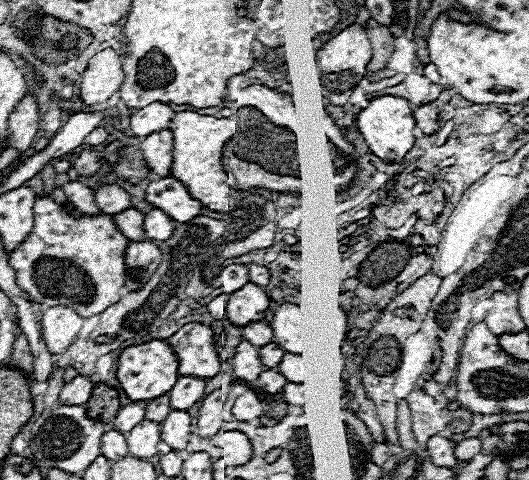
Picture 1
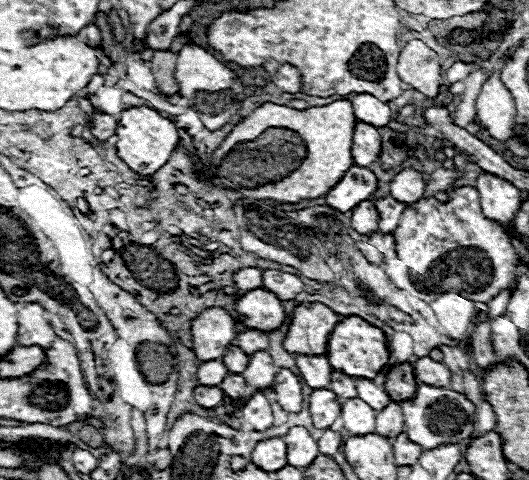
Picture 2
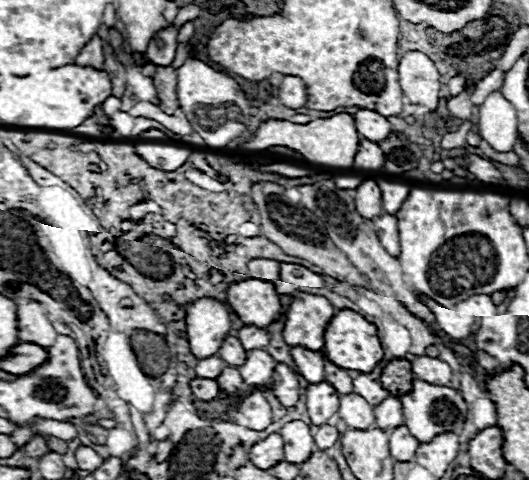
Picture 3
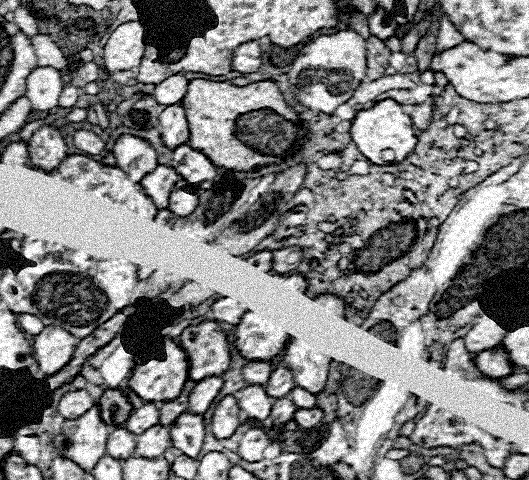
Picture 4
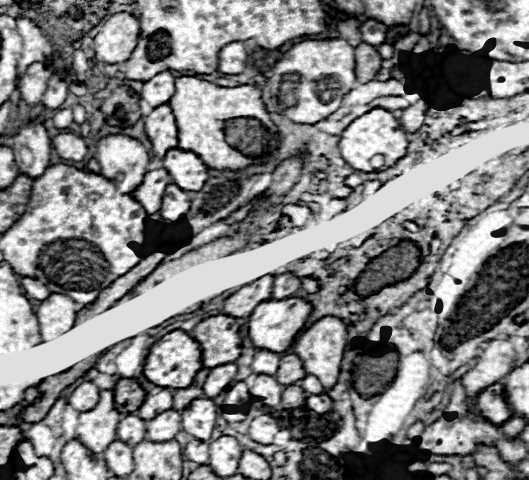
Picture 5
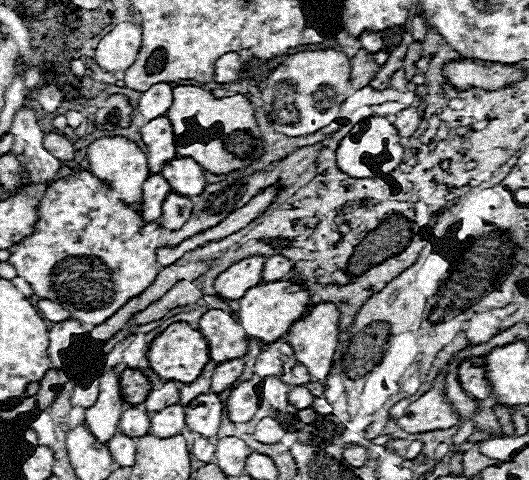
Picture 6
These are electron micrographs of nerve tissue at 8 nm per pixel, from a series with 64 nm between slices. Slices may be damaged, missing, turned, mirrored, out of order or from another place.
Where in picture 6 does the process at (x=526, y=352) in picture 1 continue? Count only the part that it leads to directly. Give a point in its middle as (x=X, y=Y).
(x=473, y=373)

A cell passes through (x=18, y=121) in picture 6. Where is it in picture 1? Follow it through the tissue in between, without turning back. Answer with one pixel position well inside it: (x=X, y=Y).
(x=11, y=216)

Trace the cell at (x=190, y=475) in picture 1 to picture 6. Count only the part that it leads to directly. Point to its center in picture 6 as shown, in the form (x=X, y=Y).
(x=231, y=452)

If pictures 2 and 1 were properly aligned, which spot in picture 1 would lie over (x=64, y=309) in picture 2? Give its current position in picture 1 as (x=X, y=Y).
(x=471, y=300)

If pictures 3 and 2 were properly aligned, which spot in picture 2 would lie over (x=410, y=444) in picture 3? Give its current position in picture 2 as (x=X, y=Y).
(x=413, y=448)

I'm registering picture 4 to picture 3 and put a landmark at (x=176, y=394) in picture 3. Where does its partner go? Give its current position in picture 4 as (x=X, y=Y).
(x=335, y=424)

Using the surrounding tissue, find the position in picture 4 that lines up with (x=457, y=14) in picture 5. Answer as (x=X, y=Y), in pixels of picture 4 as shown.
(x=461, y=11)

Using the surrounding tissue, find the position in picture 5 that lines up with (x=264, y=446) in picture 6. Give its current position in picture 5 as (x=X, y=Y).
(x=258, y=445)

